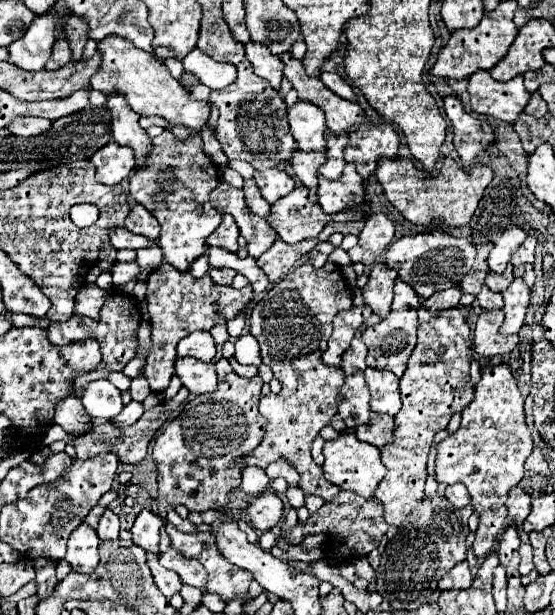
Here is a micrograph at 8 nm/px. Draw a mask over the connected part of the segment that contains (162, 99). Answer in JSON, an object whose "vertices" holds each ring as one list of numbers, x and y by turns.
{"vertices":[[117,35,101,39,97,43,97,49,101,53,101,65,91,77,93,89,101,91,103,95,123,95,129,107,139,115,159,115,173,125,203,129,209,117,209,105,203,101,193,101,187,89,171,77,169,69,165,69,165,65,153,53,145,53]]}

